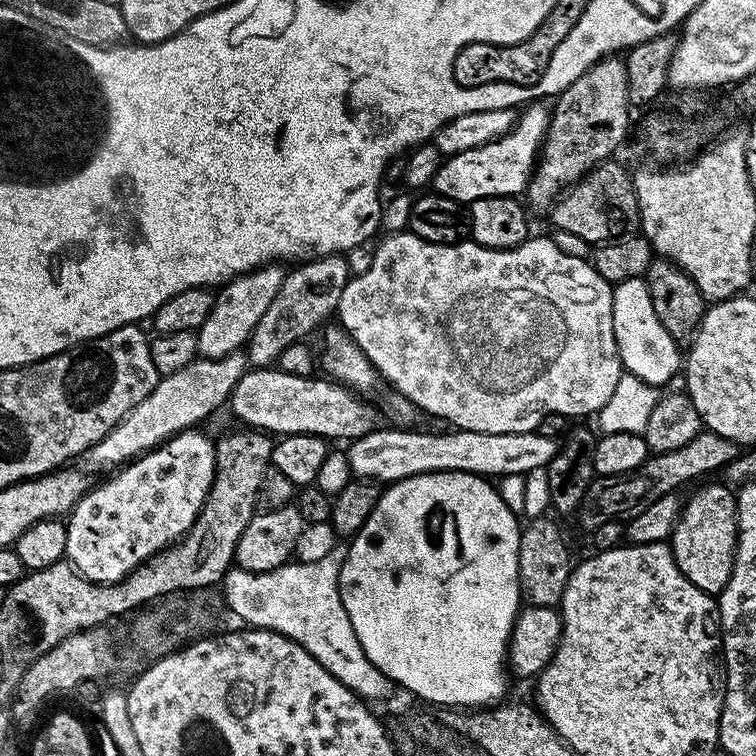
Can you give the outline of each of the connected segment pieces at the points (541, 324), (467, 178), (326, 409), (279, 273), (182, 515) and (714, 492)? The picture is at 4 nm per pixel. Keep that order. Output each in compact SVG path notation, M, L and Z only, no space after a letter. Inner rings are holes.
M403 231L394 232L385 235L384 241L376 248L376 253L372 256L372 265L365 270L361 276L353 275L349 279L346 290L342 290L342 298L340 299L340 307L338 309L339 327L345 328L354 338L354 342L362 350L362 354L366 354L366 358L370 358L370 362L376 371L380 373L385 381L392 383L391 387L400 395L405 396L411 404L416 405L421 413L429 412L432 416L437 416L440 420L449 420L451 427L456 430L474 430L475 432L485 432L486 434L518 434L519 432L537 431L541 416L546 414L562 414L567 418L573 416L588 416L596 414L600 408L606 406L606 402L610 401L611 395L615 392L615 387L622 375L622 365L620 363L620 355L618 354L618 346L614 338L614 314L612 313L612 289L613 285L608 284L602 278L602 274L598 274L598 270L588 260L582 258L570 258L570 254L564 254L547 235L536 236L524 241L516 248L484 248L475 242L461 242L459 244L428 244L422 238L418 238L413 232Z
M529 103L519 113L515 126L504 136L470 150L462 150L462 154L447 157L441 163L438 174L434 174L431 191L465 206L471 206L478 198L487 196L519 197L532 181L540 147L544 145L544 135L548 132L550 112L540 104L543 103Z
M279 366L271 368L252 368L245 372L244 377L234 386L230 397L230 409L241 421L241 425L253 430L275 434L277 437L285 436L319 436L325 441L344 440L351 442L362 438L366 434L376 431L381 427L381 409L368 404L367 399L361 398L351 388L344 387L334 380L319 378L315 380L315 375L299 376L294 373L286 373Z
M276 262L265 264L253 272L236 276L219 289L217 302L210 310L210 318L206 318L206 322L202 322L202 326L195 331L198 353L203 359L217 360L231 352L239 352L247 345L254 326L258 326L258 318L266 314L266 309L270 307L270 302L274 302L282 286L286 272L280 267Z
M189 430L180 432L177 436L171 436L170 439L164 441L159 448L152 449L151 452L145 452L144 455L136 457L135 460L123 465L119 469L117 476L109 478L105 484L89 487L87 494L72 507L70 515L67 517L68 533L66 534L66 550L64 555L72 567L83 574L88 580L93 580L99 584L117 584L119 580L125 580L139 564L157 556L159 552L169 548L177 540L181 540L194 526L194 522L198 518L198 514L202 510L202 506L208 497L210 486L214 482L214 474L216 473L216 446L213 437L208 437L206 433L200 432L204 430Z
M708 484L687 498L670 537L678 570L682 570L698 590L709 594L720 593L726 582L730 582L736 557L736 498L733 489L724 484Z

